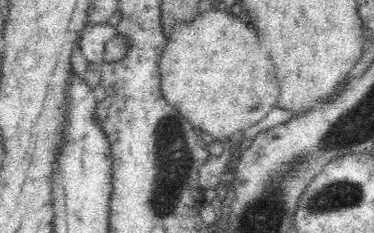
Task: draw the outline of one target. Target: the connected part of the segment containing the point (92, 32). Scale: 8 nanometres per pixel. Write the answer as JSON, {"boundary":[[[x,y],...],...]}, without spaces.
{"boundary":[[[89,24],[82,29],[79,38],[79,47],[81,53],[87,62],[92,64],[102,65],[104,63],[104,46],[115,35],[117,30],[115,26],[106,24]]]}

